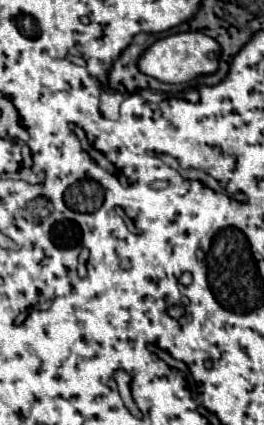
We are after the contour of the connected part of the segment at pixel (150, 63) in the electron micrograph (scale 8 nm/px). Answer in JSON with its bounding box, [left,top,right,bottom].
[138,31,220,83]

